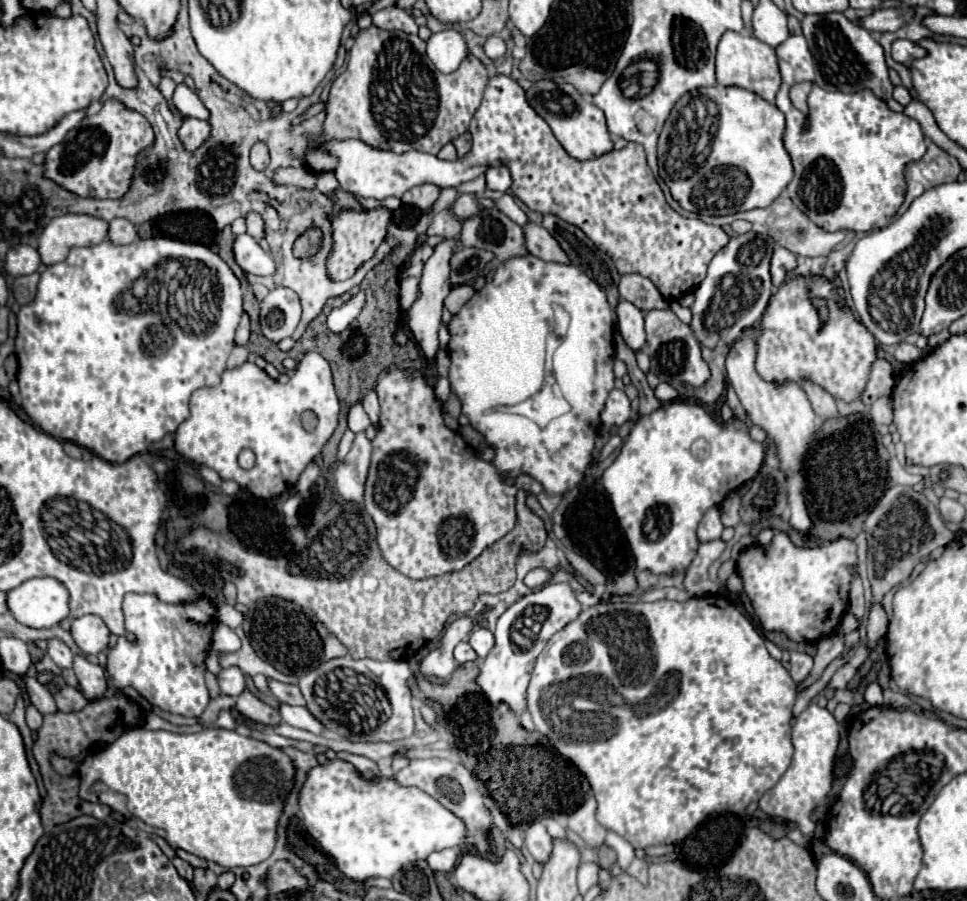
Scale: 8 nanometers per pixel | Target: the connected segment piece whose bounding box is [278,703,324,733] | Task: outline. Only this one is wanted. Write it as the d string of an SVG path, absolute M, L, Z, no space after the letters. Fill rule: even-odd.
M280 703L278 705L278 711L282 715L282 719L292 725L292 727L298 727L298 729L306 729L306 731L312 731L312 733L320 733L324 727L318 719L314 719L314 715L310 715L306 711L306 707L294 707L294 705L286 705L286 703Z

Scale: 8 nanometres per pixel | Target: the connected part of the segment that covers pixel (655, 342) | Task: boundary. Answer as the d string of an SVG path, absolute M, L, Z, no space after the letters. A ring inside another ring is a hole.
M652 309L646 313L646 335L648 335L646 353L650 355L652 371L660 377L660 381L672 387L682 385L702 387L706 383L710 371L700 355L700 345L694 337L694 331L690 329L690 325L682 323L672 309Z

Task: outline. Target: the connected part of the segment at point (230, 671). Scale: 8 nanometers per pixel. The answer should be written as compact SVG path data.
M226 667L216 675L220 693L230 695L230 697L238 697L244 689L246 689L246 677L238 667Z

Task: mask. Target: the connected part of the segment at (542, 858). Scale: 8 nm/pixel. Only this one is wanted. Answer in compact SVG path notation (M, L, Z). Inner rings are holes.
M540 821L530 823L524 833L524 843L526 843L528 851L540 863L546 863L546 855L550 855L550 839L552 837L548 835L546 827Z

